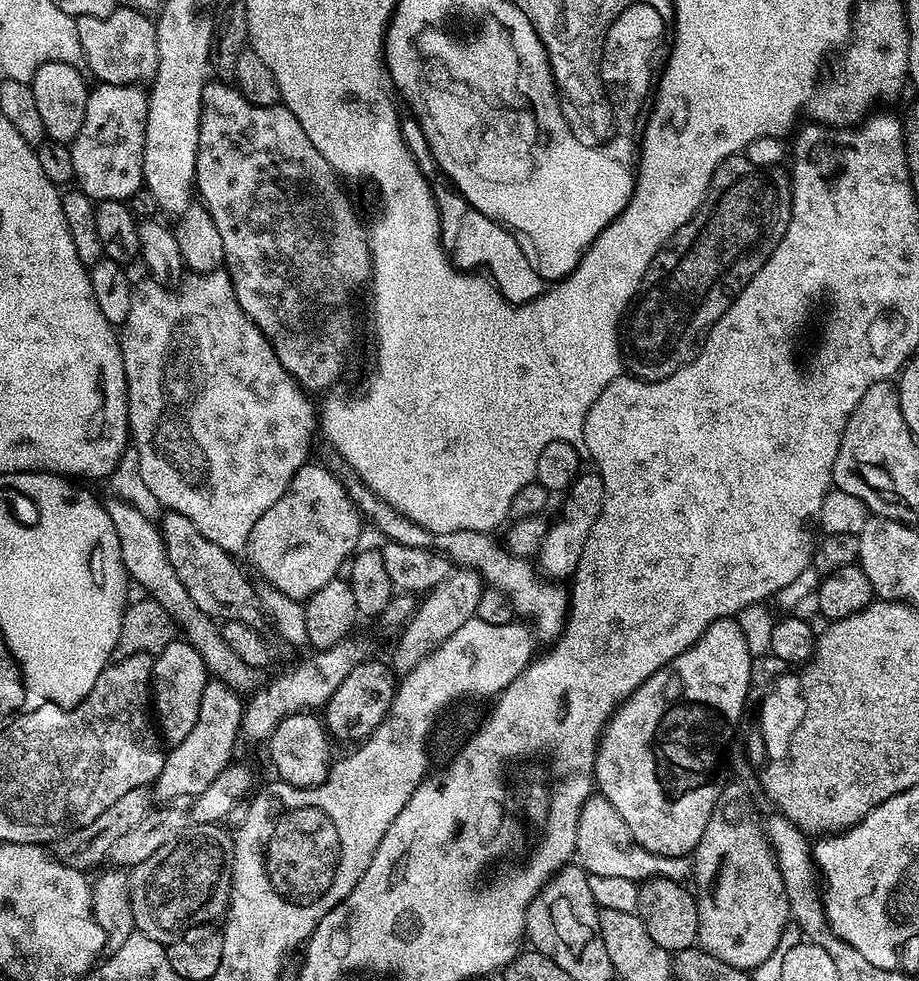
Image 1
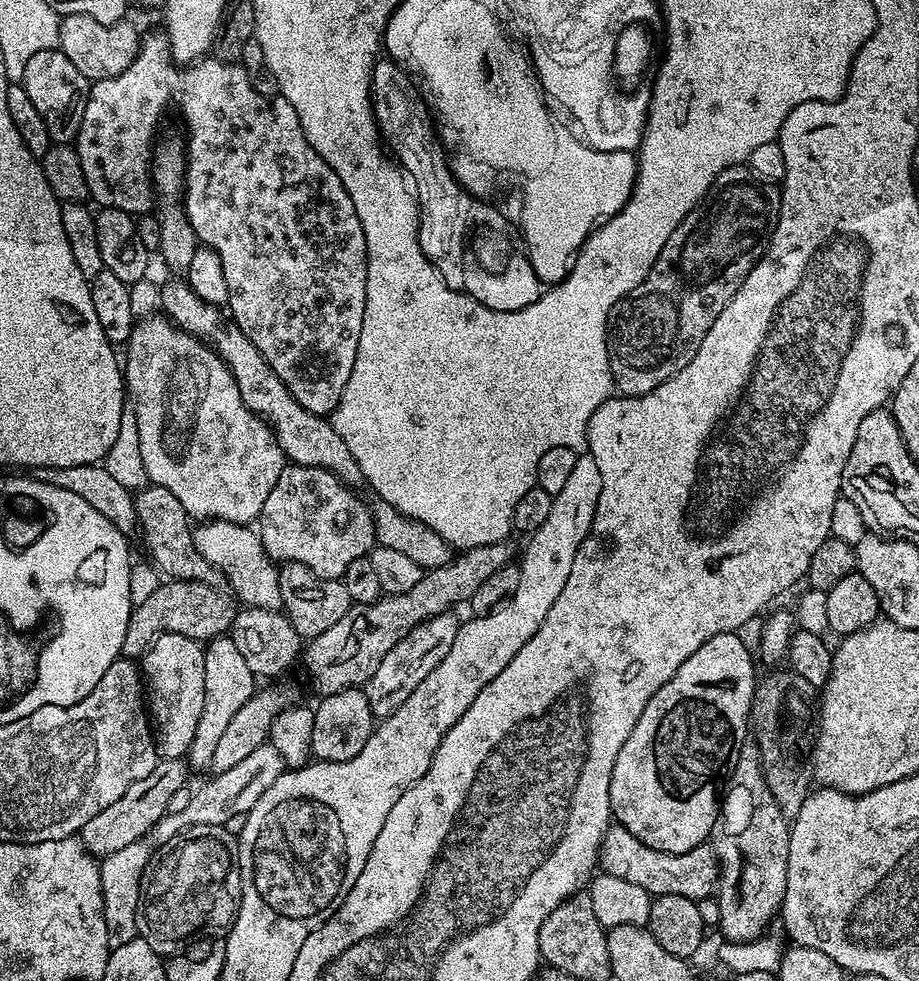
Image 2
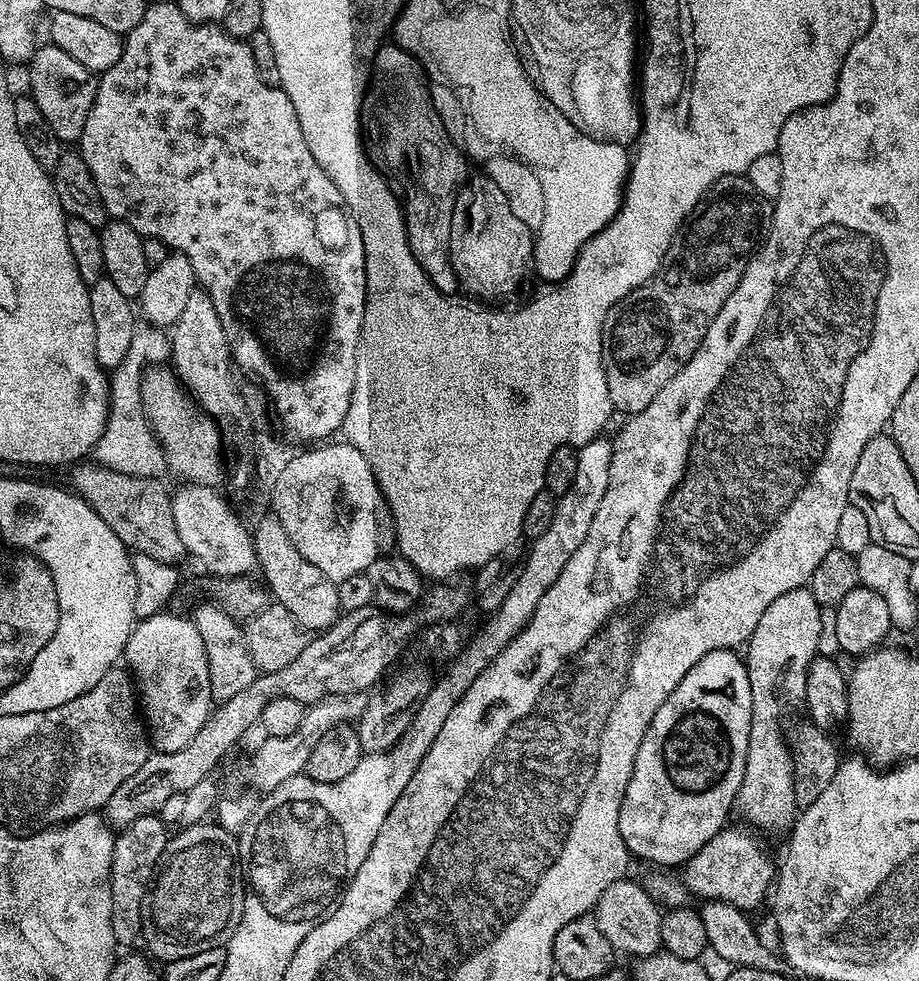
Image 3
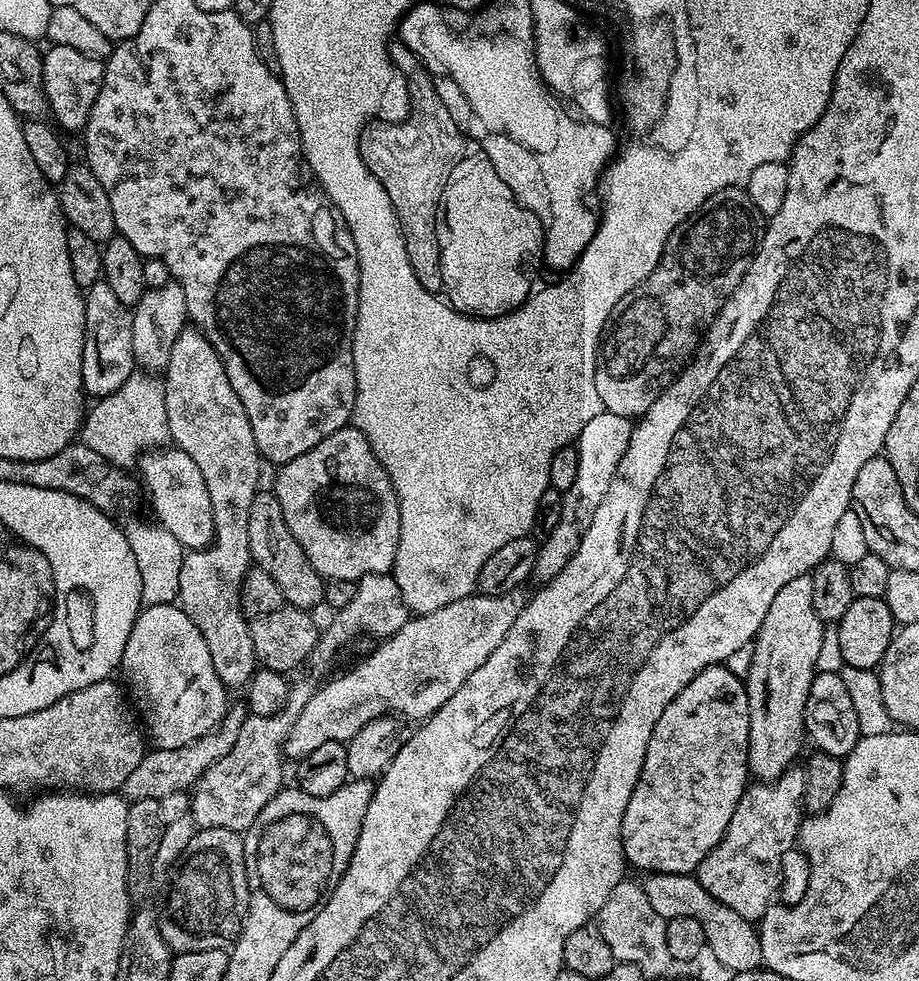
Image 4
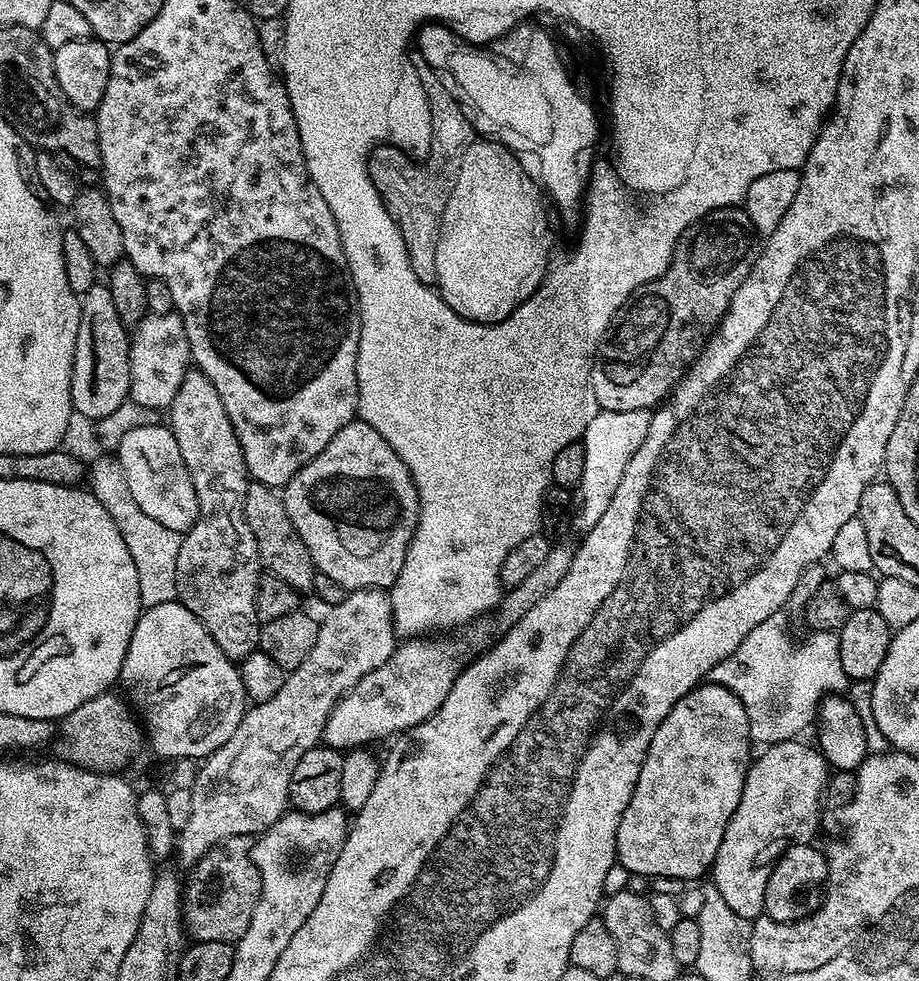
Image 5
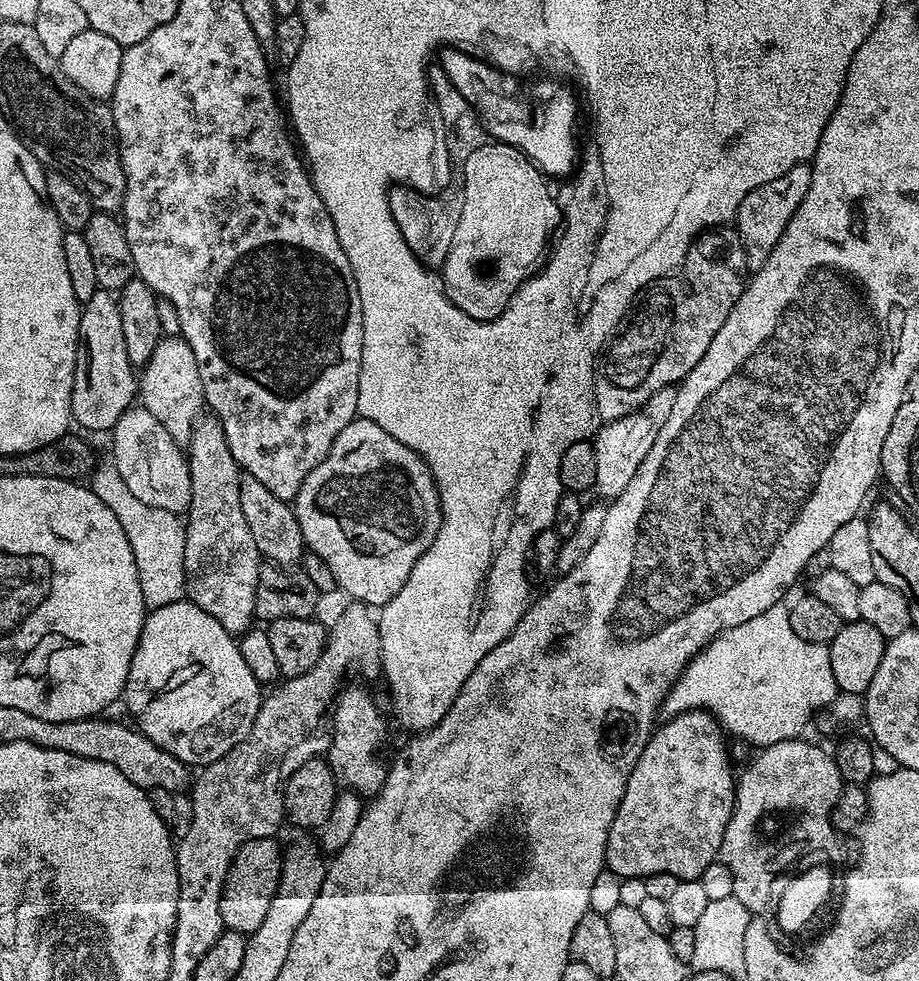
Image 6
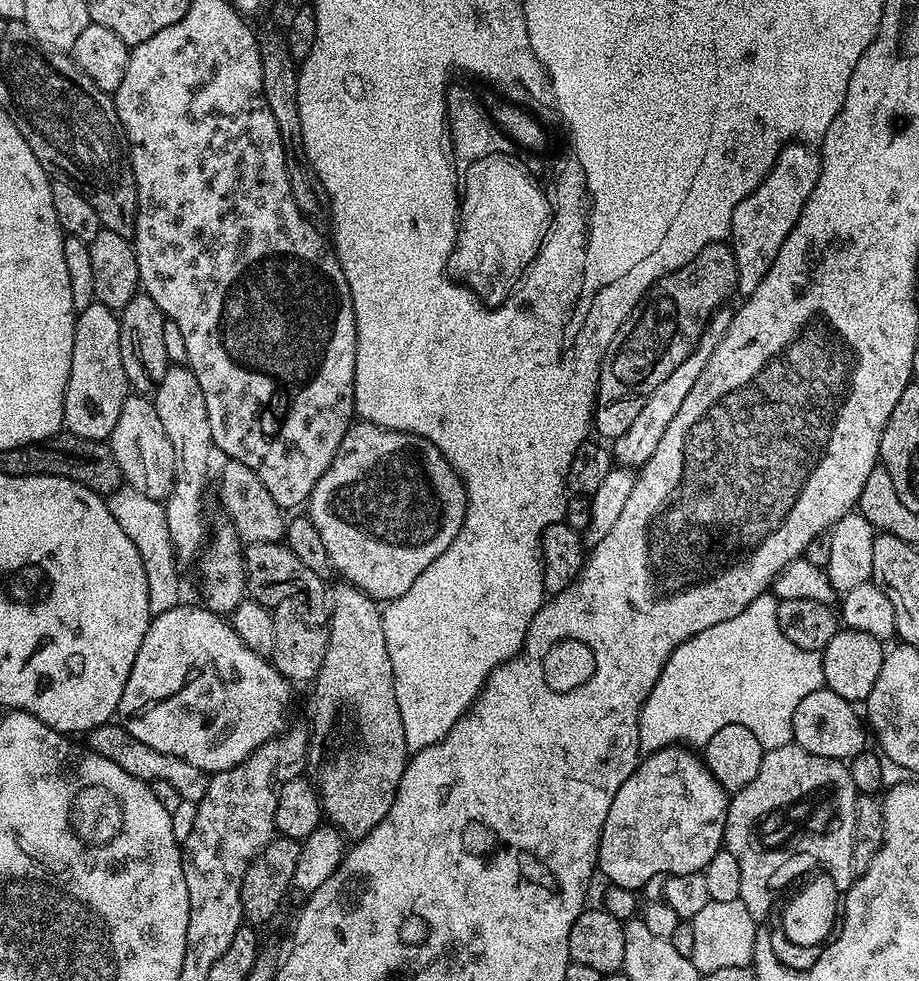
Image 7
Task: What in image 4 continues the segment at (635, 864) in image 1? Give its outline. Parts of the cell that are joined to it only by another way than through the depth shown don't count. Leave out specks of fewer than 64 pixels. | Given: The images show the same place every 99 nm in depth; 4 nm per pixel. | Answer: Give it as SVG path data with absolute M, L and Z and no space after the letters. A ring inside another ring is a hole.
M793 766L786 769L783 776L775 782L752 782L744 789L742 798L738 802L738 806L734 810L734 818L730 818L730 826L726 826L726 834L718 842L718 846L714 850L710 850L710 854L706 854L706 858L702 858L702 862L695 870L695 877L700 880L702 886L706 888L718 900L718 902L725 903L730 906L735 913L740 914L742 918L751 921L759 922L766 914L766 910L777 899L776 891L779 890L780 884L776 879L780 876L780 859L787 854L791 848L797 843L800 834L800 821L805 815L804 811L804 770L803 767Z

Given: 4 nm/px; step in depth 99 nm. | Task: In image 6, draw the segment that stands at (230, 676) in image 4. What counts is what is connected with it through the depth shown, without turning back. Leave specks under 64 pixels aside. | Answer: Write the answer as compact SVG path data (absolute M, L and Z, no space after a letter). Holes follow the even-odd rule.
M201 418L196 421L192 437L188 439L186 445L186 455L190 470L190 506L184 525L186 534L184 595L194 606L206 610L206 614L210 614L214 622L222 622L226 631L243 634L254 624L256 611L254 598L262 557L258 546L254 546L254 538L250 534L250 526L246 526L246 518L242 518L242 498L238 495L242 473L234 454L230 454L226 434L215 418Z

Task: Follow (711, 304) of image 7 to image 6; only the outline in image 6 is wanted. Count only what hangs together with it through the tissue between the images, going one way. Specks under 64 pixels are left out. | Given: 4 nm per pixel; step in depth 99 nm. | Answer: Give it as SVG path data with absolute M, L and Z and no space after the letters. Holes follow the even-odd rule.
M717 226L701 232L692 241L679 268L652 281L639 293L622 327L603 349L596 366L597 417L604 422L622 418L627 412L642 407L658 390L679 385L686 379L690 370L702 362L702 354L706 354L710 342L714 342L714 334L722 330L722 322L730 318L730 310L734 310L734 302L743 294L748 275L746 250L735 227Z

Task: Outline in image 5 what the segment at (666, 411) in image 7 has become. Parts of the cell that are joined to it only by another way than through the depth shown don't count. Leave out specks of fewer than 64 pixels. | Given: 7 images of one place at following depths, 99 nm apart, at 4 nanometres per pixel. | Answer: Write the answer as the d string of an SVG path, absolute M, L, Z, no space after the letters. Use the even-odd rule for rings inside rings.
M610 410L598 411L590 426L586 426L582 443L586 454L586 467L582 469L582 482L572 492L571 531L583 534L594 530L594 526L606 514L610 506L610 498L614 498L614 490L618 490L618 482L622 482L622 474L626 474L626 466L630 466L630 458L638 454L638 446L642 446L646 438L646 430L650 430L652 412L642 410Z

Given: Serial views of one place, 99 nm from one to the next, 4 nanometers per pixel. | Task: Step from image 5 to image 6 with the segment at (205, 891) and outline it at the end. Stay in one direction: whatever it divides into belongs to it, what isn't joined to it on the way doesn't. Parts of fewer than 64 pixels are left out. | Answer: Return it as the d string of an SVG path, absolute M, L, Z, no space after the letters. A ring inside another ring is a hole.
M267 836L246 842L236 851L230 870L224 883L224 927L233 932L250 934L262 926L266 919L266 910L270 910L270 902L274 902L280 871L284 865L282 847L279 839Z

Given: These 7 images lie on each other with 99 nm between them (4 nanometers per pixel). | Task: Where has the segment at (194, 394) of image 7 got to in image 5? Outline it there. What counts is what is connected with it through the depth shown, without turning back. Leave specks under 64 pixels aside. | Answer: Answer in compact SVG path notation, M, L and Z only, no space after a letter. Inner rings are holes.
M173 310L166 314L148 312L130 336L130 400L143 408L171 409L182 378L190 371L192 347L186 338L184 318Z

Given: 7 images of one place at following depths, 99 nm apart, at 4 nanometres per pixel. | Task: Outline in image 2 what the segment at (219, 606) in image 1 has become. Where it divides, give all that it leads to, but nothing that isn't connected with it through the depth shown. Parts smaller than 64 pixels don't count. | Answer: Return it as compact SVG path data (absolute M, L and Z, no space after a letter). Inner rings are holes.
M149 483L148 487L139 489L134 496L136 502L136 518L138 521L139 535L144 535L144 548L152 555L152 560L165 572L165 577L174 580L197 580L203 584L213 586L221 583L220 571L198 550L192 541L193 521L188 515L188 511L162 486Z

